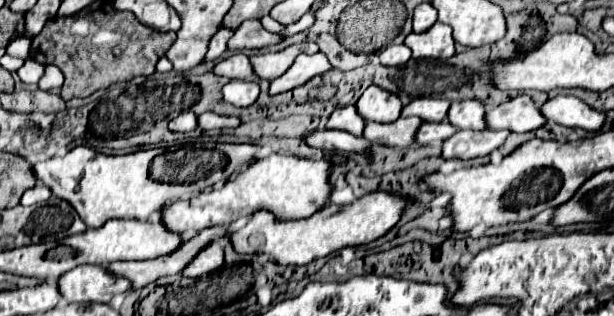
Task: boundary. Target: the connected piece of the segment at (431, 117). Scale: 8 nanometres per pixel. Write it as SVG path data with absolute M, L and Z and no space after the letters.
M415 98L403 108L403 116L419 116L427 122L441 122L447 118L451 102L435 98Z

